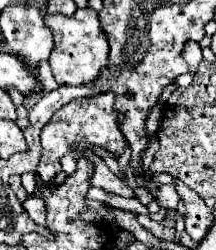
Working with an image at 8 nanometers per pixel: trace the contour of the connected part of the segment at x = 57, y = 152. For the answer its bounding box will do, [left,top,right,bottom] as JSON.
[39,93,126,183]

